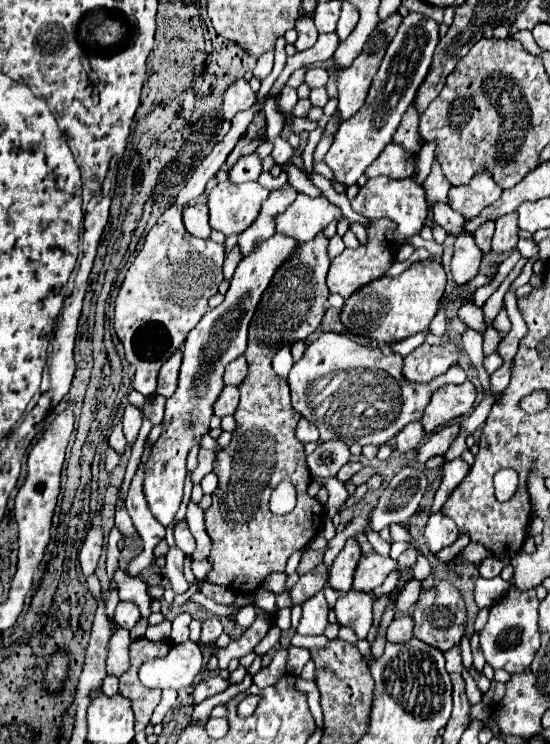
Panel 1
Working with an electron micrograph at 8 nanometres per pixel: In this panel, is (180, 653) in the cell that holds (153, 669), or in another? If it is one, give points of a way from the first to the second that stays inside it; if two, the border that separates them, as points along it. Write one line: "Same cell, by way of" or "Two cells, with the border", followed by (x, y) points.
Same cell, by way of (169, 669)

